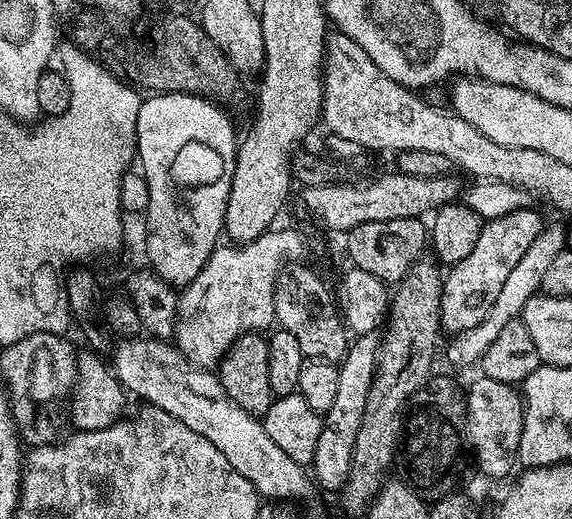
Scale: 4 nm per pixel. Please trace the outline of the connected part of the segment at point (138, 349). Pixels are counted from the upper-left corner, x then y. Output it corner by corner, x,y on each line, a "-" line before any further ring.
124,338
117,344
120,345
117,346
112,360
110,359
110,364
125,393
132,395
133,392
138,399
144,400
140,402
158,410
164,410
166,414
178,418
178,422
182,422
182,426
190,426
190,430
194,430
194,434
202,434
202,438
206,438
206,442
218,446
218,450
222,450
226,462
230,462
230,466
234,466
234,470
238,470
238,474
242,474
242,478
249,480
254,486
254,490
265,501
297,502
296,500
304,500
311,494
314,484
305,465
294,462
294,458
290,458
290,454
285,454
270,439
270,434
266,434
263,423
257,417
250,415
249,412
233,403
215,371
195,368
171,343
155,338

